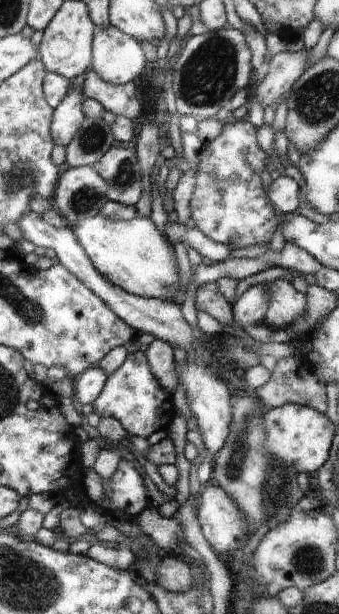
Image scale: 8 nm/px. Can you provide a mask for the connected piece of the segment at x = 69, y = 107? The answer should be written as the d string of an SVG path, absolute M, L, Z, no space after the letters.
M75 89L66 95L60 106L54 109L52 135L56 144L68 147L76 138L85 115L81 111L81 100L84 98L80 90Z

